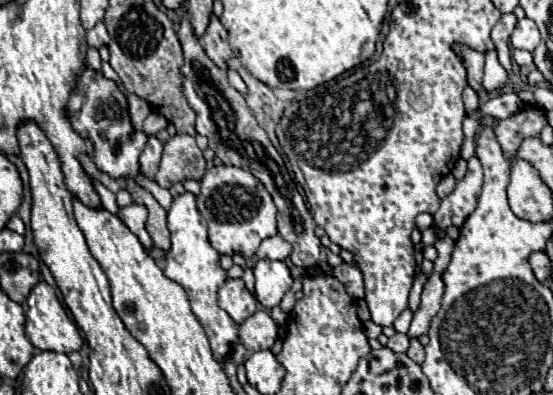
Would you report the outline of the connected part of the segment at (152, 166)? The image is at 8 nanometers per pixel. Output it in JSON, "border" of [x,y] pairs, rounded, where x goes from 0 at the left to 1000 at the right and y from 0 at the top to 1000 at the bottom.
{"border":[[[269,344],[269,359],[251,400],[255,410],[255,435],[259,446],[266,451],[277,451],[288,430],[288,410],[291,410],[291,390],[295,390],[295,365],[280,349],[280,344]]]}

